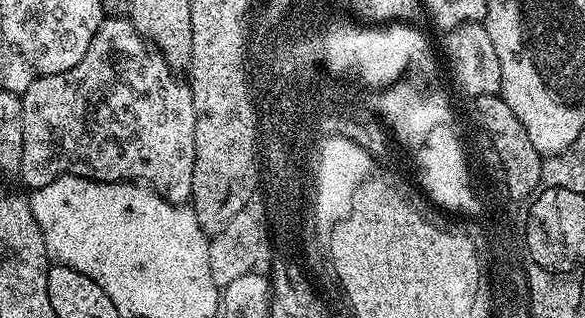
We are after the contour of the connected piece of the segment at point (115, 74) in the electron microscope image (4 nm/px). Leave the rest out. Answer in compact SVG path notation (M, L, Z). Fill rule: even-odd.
M103 17L100 28L96 28L96 36L92 36L92 44L88 44L88 52L72 68L59 74L46 74L37 78L29 88L22 91L22 120L24 140L20 168L18 174L31 191L39 190L44 184L52 184L62 174L78 174L82 178L93 178L96 182L137 182L149 184L168 202L186 204L192 192L192 168L194 167L194 137L196 136L196 112L192 104L192 92L185 81L177 78L175 71L166 63L166 58L159 50L155 50L149 41L141 38L132 25L129 17Z

